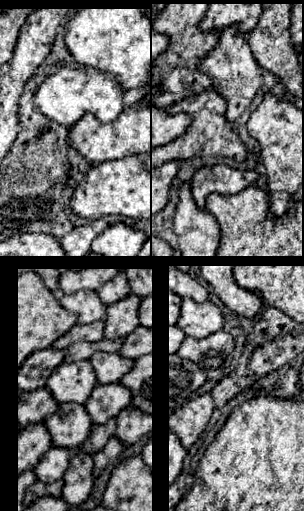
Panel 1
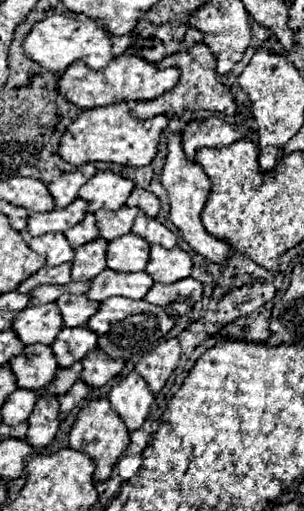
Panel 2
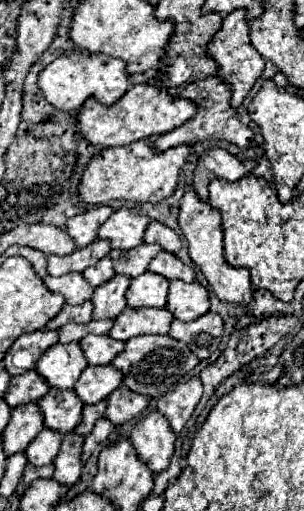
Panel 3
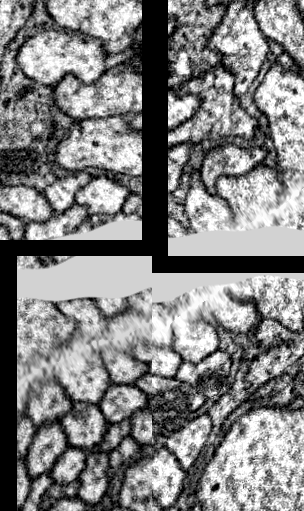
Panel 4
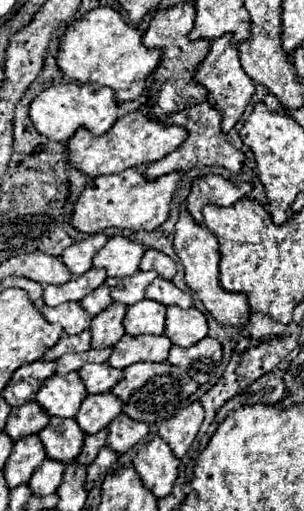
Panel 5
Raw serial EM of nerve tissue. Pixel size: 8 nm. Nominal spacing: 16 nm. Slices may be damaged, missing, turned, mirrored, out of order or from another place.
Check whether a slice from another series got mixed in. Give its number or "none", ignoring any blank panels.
none

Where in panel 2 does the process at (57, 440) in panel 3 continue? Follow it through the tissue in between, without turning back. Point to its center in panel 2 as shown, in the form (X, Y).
(20, 406)

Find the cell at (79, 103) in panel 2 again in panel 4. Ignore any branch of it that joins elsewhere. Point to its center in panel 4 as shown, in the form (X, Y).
(122, 90)

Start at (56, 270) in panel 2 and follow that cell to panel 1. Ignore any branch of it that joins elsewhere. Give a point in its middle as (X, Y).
(95, 331)

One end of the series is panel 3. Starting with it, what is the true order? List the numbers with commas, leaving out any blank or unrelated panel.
3, 5, 4, 1, 2

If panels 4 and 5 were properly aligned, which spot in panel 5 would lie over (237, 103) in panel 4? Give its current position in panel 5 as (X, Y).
(223, 139)

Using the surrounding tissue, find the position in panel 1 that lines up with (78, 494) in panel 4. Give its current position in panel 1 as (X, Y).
(62, 493)

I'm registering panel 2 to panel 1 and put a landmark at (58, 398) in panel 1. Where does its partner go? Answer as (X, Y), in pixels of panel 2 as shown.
(25, 339)

